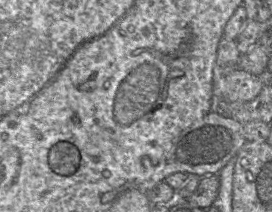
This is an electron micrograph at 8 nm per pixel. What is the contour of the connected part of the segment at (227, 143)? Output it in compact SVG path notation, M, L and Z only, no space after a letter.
M212 110L180 133L165 157L155 166L149 179L138 184L136 188L142 192L149 192L166 177L177 172L200 177L218 174L231 159L235 159L245 142L243 124L230 116Z

